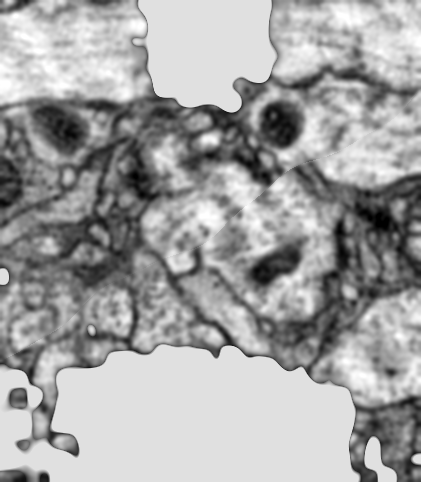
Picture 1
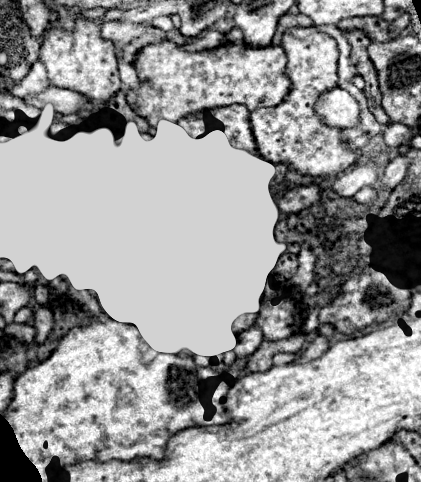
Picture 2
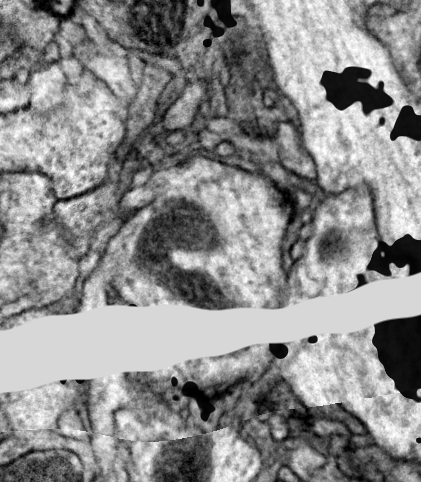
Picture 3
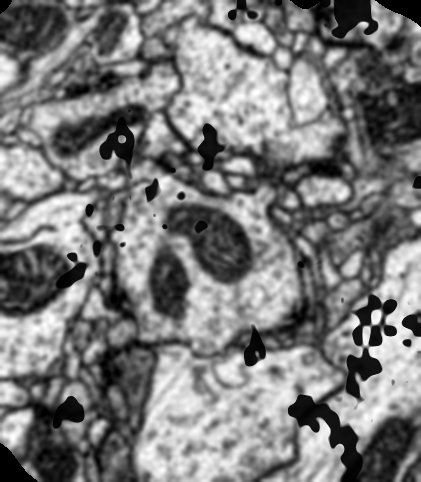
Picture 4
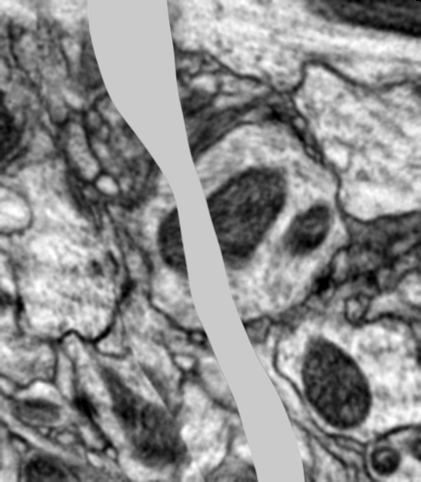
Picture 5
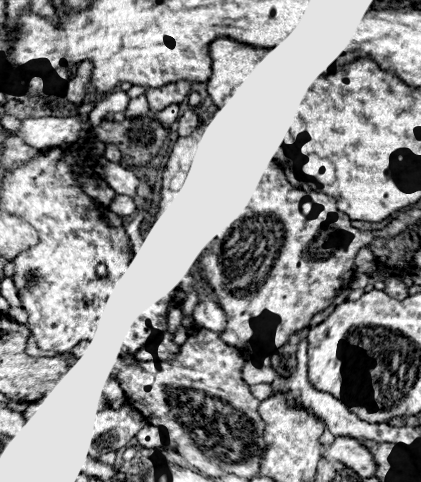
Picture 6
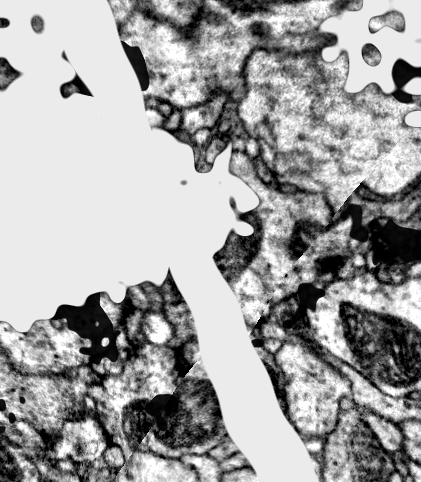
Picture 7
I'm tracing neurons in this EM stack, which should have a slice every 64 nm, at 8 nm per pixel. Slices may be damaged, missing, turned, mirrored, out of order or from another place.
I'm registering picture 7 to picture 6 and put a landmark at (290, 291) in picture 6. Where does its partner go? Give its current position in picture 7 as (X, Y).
(268, 288)

